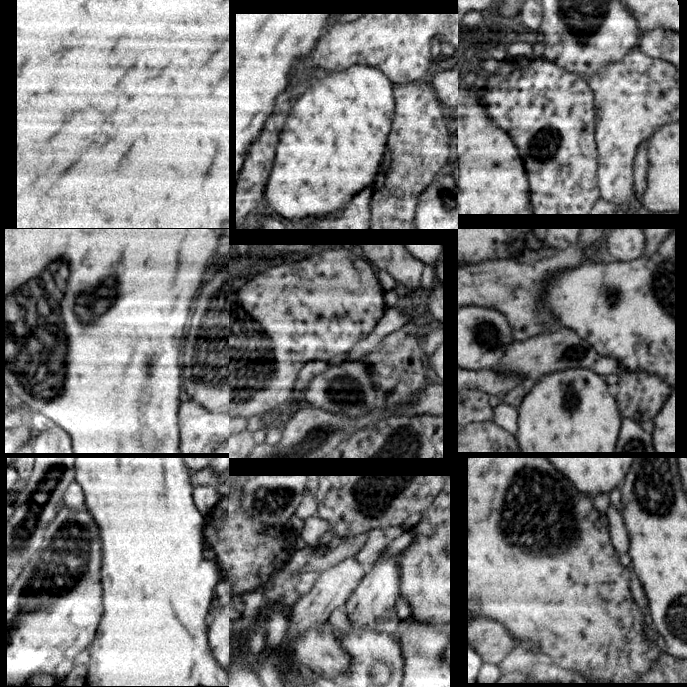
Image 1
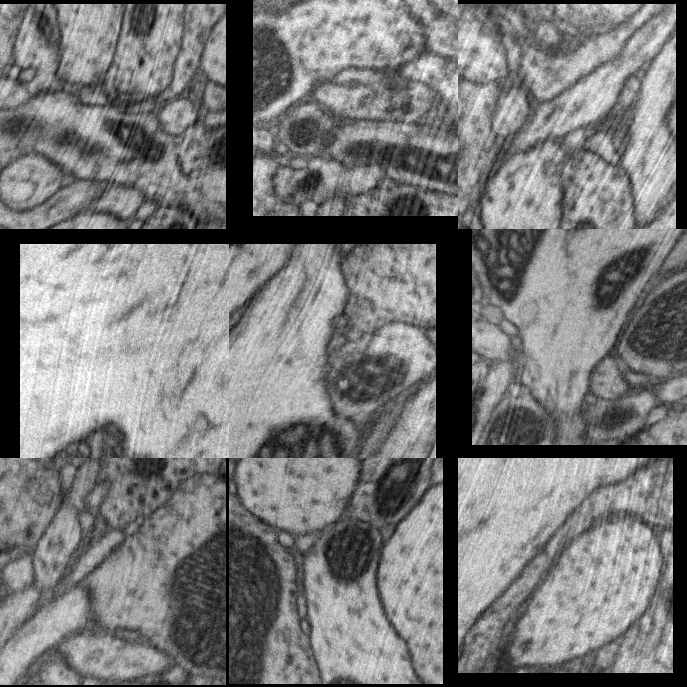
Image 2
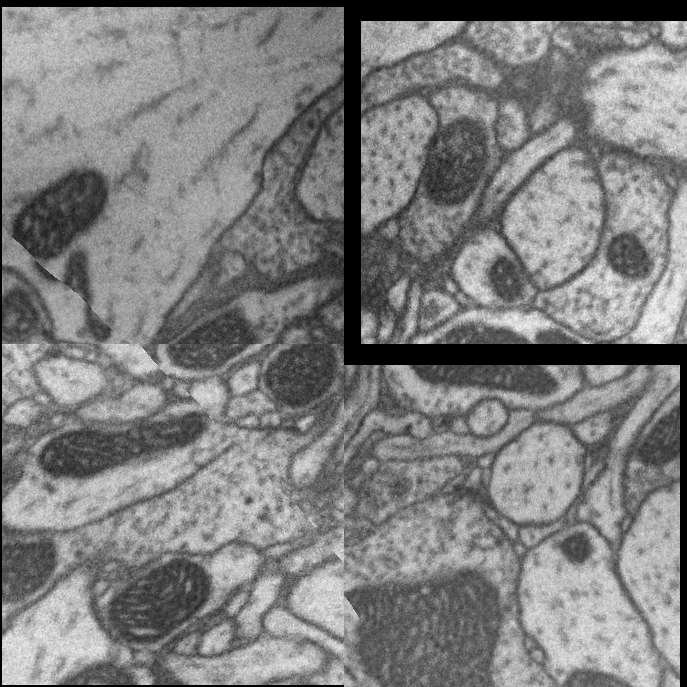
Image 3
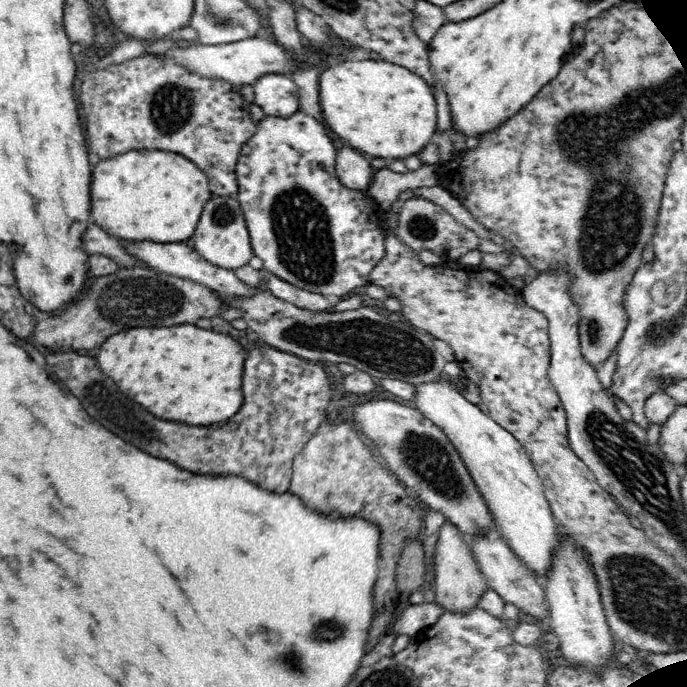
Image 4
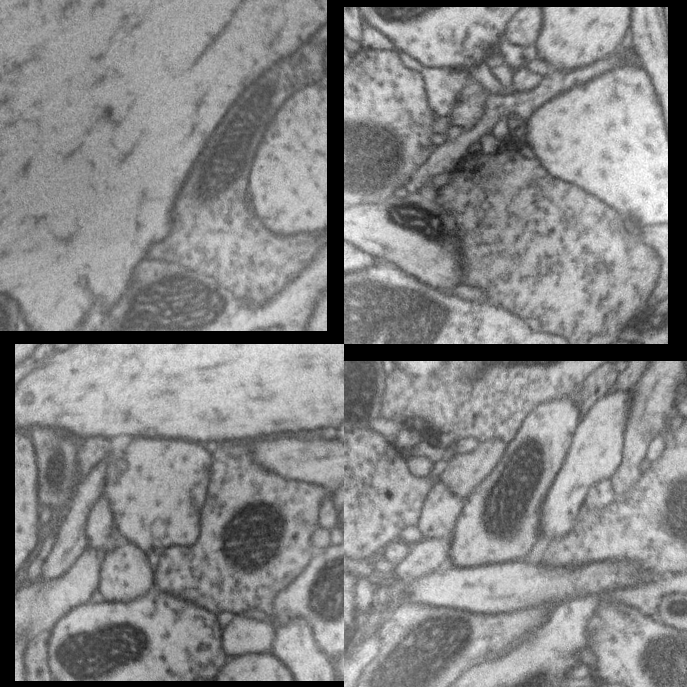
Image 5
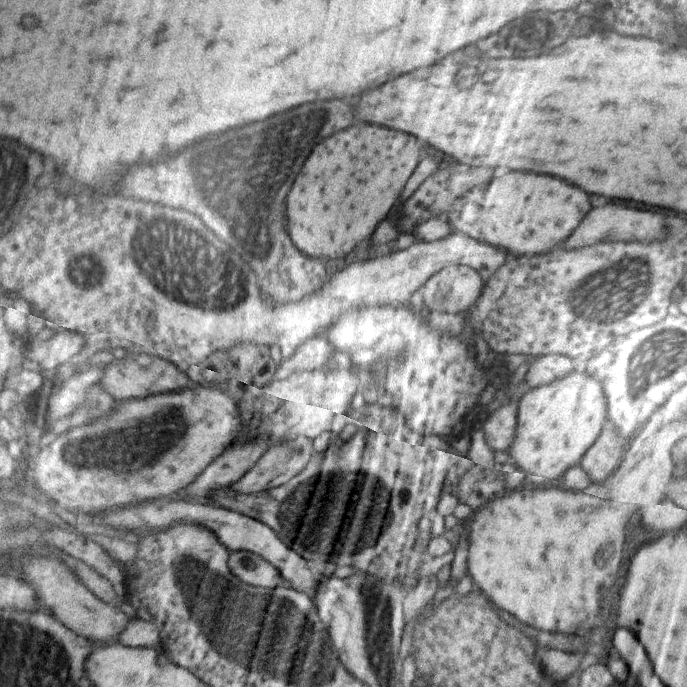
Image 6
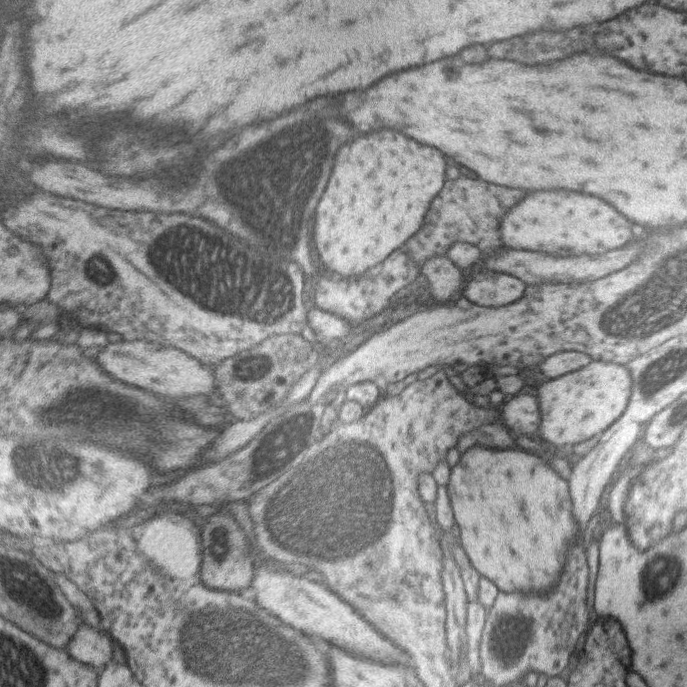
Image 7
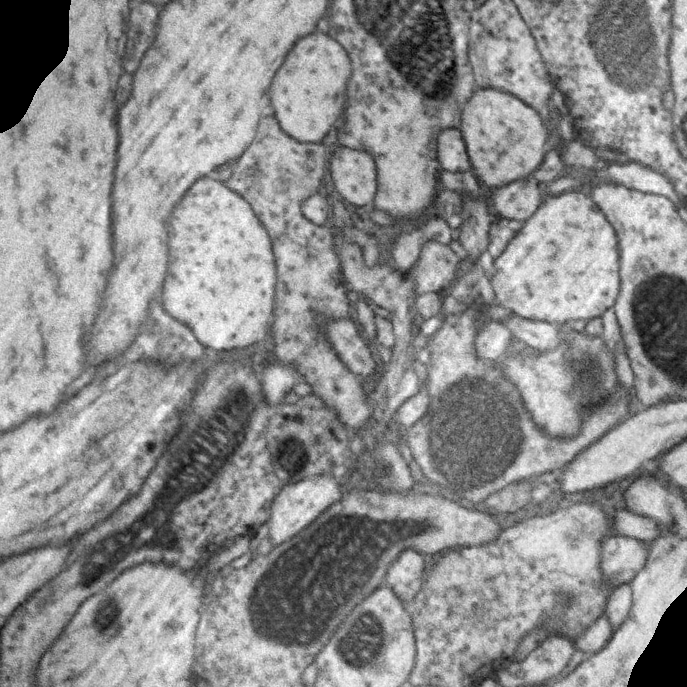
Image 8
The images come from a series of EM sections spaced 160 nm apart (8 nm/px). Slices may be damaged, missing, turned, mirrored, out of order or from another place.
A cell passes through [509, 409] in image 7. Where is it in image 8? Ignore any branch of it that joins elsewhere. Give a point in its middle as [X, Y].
[516, 200]

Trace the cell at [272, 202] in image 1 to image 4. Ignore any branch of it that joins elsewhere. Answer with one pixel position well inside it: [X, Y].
[183, 368]

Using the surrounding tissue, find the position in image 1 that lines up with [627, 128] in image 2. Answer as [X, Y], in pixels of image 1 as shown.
[548, 33]

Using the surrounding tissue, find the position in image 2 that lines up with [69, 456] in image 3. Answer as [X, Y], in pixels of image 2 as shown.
[523, 427]

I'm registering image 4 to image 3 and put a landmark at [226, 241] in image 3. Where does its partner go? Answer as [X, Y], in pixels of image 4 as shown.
[281, 481]

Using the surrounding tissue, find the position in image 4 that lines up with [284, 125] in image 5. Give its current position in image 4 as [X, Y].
[157, 397]

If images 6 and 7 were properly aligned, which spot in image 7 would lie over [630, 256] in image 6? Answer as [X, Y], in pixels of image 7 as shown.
[662, 275]

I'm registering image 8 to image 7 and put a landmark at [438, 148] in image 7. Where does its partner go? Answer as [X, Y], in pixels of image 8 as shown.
[199, 169]

